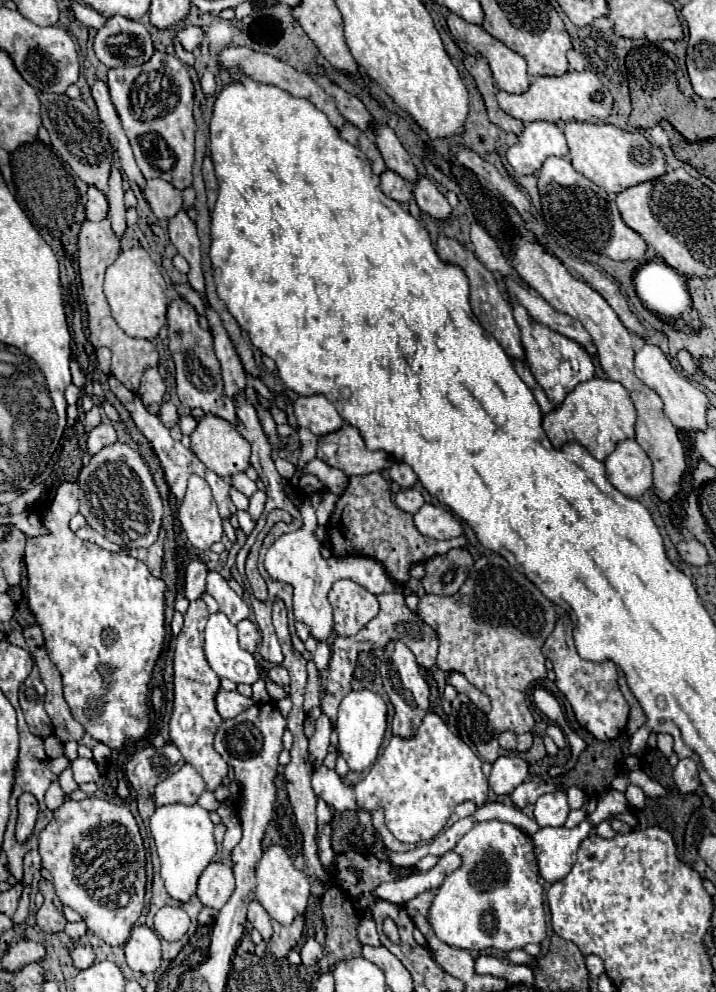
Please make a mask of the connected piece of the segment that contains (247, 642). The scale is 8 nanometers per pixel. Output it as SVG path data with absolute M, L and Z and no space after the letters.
M250 619L238 623L238 639L240 639L240 647L246 649L248 653L256 651L256 645L260 643L260 633Z

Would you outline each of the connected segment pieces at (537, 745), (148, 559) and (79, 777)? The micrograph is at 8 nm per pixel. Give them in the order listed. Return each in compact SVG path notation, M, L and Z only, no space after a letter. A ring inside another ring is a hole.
M534 735L534 745L532 745L530 751L526 751L526 761L528 763L536 763L542 757L546 757L546 749L542 745L542 737L540 735Z
M160 529L158 539L156 539L154 545L150 545L150 547L146 547L146 549L132 549L132 551L130 551L132 557L138 557L140 561L144 561L144 563L148 565L150 573L152 573L156 579L160 577L160 569L162 569L163 564L164 535L166 535L164 529Z
M74 759L72 765L70 765L72 773L74 773L74 781L80 785L80 783L86 783L86 781L98 781L100 779L100 773L98 773L98 767L92 759Z

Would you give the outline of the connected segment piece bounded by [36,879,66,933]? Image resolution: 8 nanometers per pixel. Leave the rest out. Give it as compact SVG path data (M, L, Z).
M40 879L40 893L44 895L44 905L38 909L36 913L36 925L44 931L44 933L56 933L62 931L66 925L66 917L62 915L62 911L54 905L54 887L50 881Z

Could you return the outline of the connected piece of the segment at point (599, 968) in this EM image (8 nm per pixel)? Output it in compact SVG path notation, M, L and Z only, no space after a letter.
M586 955L586 967L590 975L602 975L604 973L604 961L598 955Z

